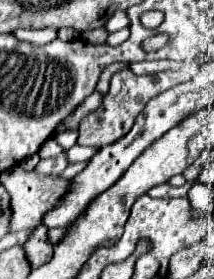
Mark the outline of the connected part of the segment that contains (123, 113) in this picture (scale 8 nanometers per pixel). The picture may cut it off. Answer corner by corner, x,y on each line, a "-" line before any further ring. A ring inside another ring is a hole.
120,70
112,76
110,82
110,90
102,102
102,110
96,110
92,114
88,114
86,118
82,118
80,122
80,136
78,136
78,144
80,146
94,146
94,148
102,148
108,146
110,142
120,140
122,136
126,136
138,114
146,108
146,102
156,98
158,94
162,94
162,90
168,90
180,82
184,82
184,74
176,72
176,70
166,70
166,72
158,72
158,74
148,74
148,76
136,76
130,70

